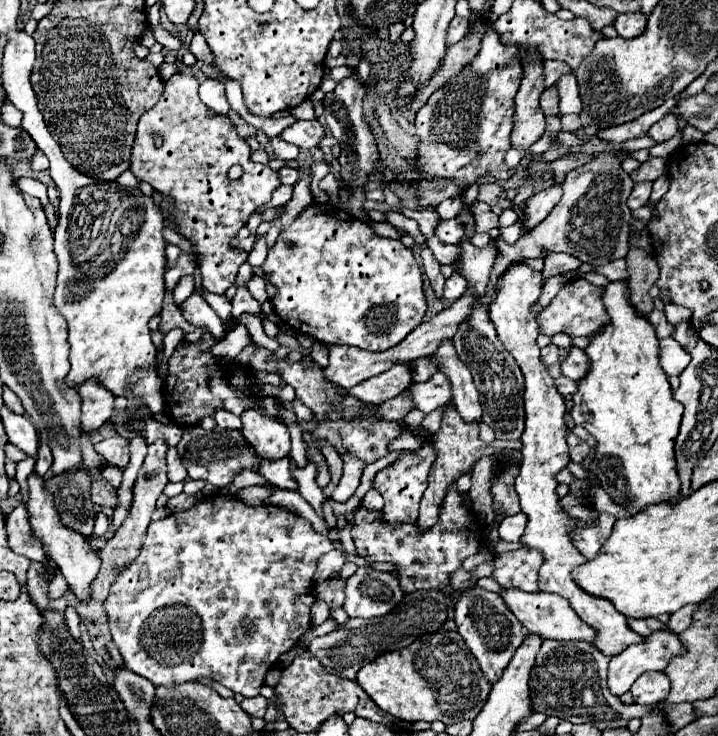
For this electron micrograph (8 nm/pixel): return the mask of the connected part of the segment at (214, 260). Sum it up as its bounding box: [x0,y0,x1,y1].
[130,73,280,295]

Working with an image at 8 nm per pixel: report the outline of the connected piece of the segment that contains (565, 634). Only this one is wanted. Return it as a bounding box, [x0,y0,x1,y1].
[502,589,596,643]

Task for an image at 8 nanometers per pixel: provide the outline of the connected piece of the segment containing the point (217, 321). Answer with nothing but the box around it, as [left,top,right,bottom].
[180,293,226,341]

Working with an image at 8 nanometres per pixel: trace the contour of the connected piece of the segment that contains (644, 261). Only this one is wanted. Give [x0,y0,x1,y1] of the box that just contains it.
[626,245,658,315]

